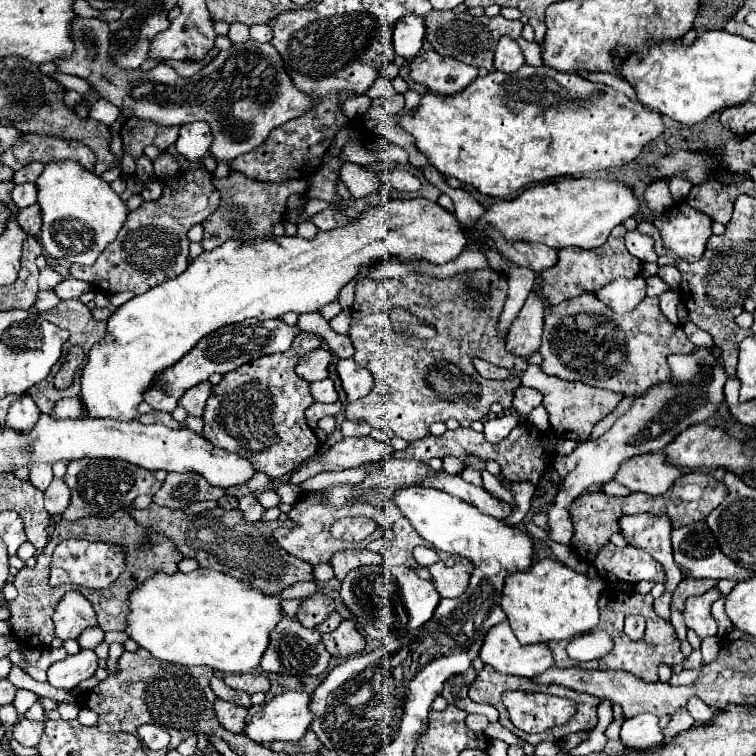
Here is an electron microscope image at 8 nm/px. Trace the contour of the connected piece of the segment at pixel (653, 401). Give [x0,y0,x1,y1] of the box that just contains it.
[547,349,727,545]

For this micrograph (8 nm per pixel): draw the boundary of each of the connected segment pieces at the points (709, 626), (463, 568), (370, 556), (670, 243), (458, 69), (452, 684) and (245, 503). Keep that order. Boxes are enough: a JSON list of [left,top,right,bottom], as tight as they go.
[[683,589,721,639],[429,557,473,599],[331,549,383,581],[653,203,711,263],[411,51,477,95],[441,667,497,723],[239,495,265,521]]

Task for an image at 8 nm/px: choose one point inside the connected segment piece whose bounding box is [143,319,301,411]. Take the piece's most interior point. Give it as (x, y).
(224, 350)

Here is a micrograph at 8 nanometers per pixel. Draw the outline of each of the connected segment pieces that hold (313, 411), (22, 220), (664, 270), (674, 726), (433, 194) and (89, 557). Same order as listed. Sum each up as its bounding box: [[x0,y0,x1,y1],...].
[[305,401,341,429],[17,205,41,235],[659,265,681,291],[663,713,695,737],[421,175,441,201],[51,541,125,589]]

